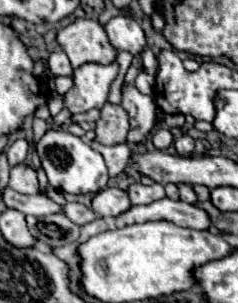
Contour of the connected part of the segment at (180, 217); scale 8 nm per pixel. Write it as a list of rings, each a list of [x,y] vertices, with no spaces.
[[[162,198],[148,206],[132,206],[126,212],[118,214],[114,218],[116,228],[124,228],[128,224],[140,224],[148,220],[166,220],[178,226],[206,230],[210,228],[210,216],[198,208],[196,204],[184,204],[182,200],[170,200]]]

